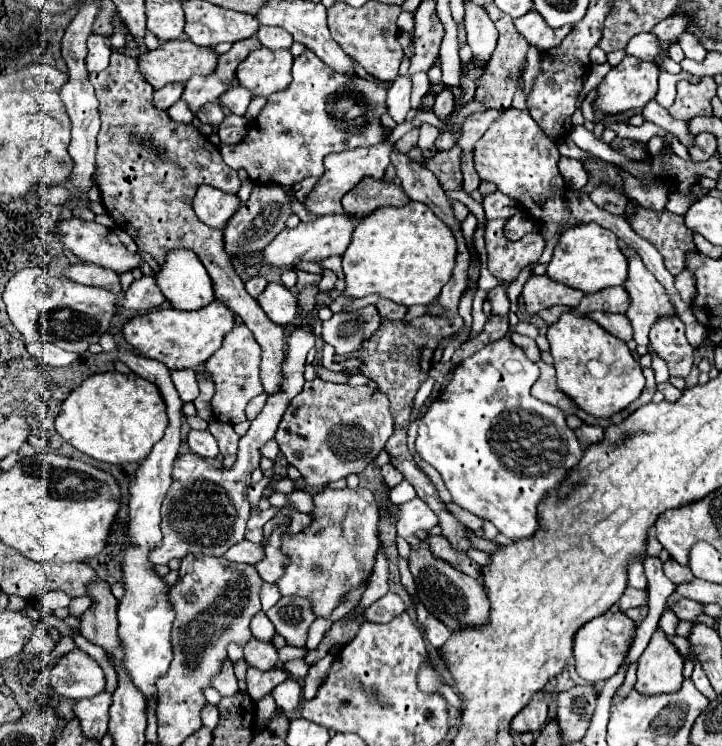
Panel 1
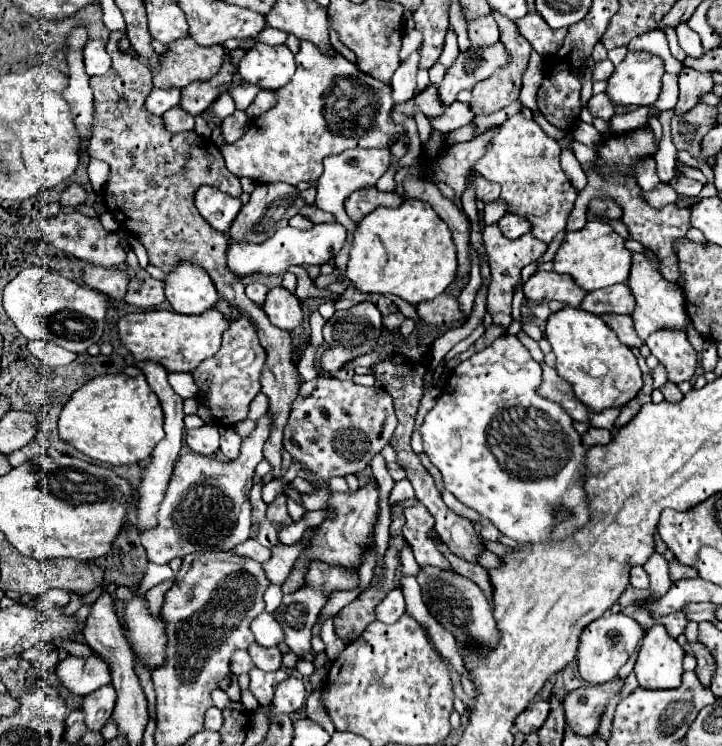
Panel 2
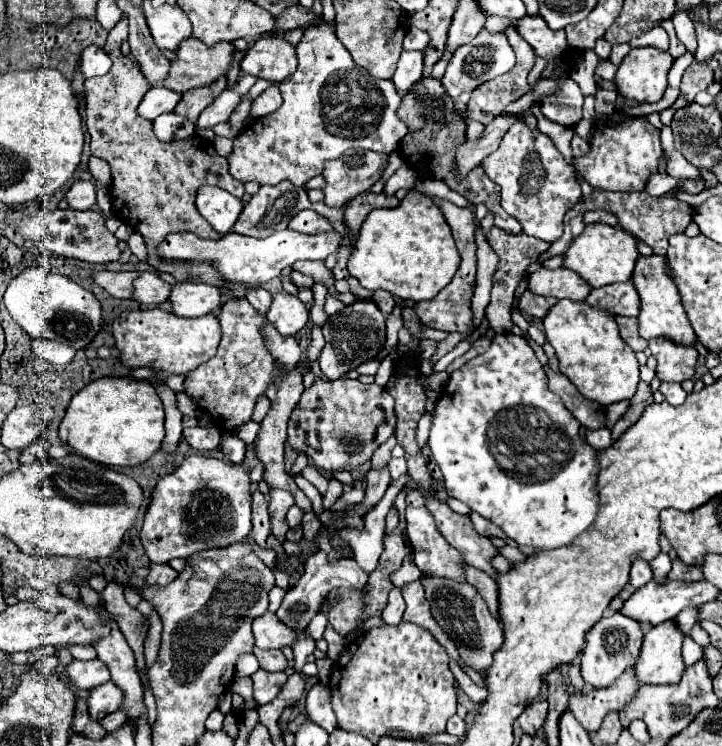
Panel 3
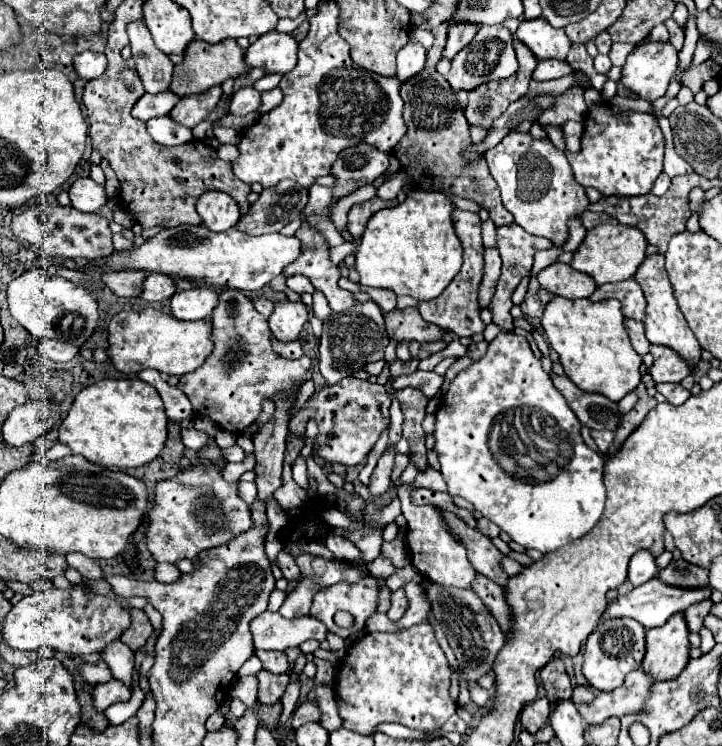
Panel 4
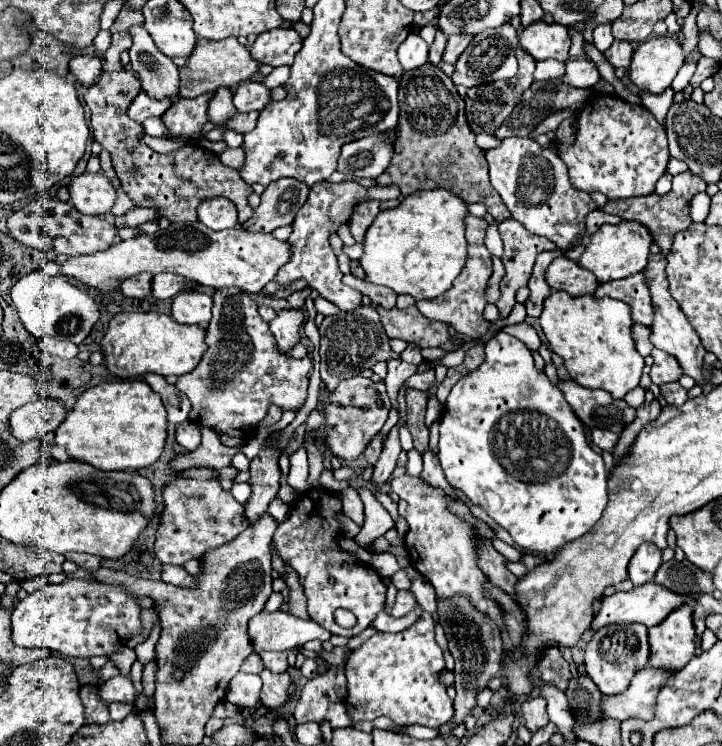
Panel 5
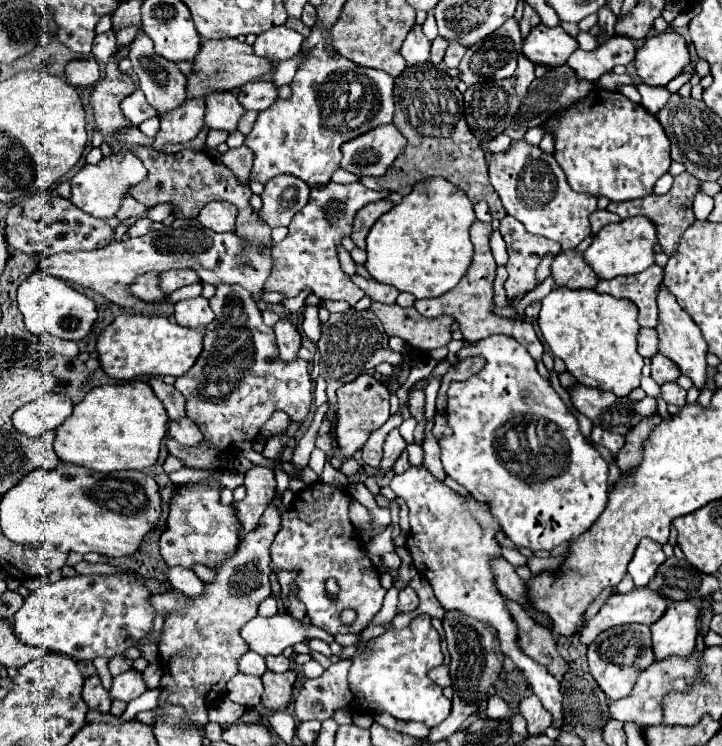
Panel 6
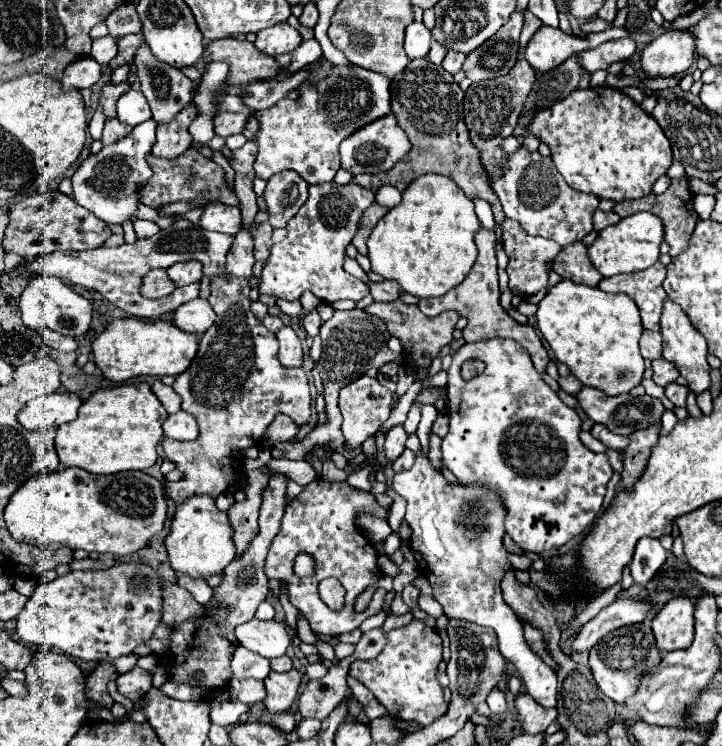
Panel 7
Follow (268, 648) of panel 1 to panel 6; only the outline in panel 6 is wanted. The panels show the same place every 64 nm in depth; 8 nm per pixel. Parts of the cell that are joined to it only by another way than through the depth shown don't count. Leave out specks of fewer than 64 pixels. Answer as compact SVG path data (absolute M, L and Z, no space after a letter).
M280 654L280 656L266 656L266 664L268 664L268 670L272 672L284 672L284 670L290 670L290 658Z

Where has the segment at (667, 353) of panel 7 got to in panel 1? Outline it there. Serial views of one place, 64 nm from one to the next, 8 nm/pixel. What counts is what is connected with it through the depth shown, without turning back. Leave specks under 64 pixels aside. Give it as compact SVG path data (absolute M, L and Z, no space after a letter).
M624 248L622 252L628 258L628 278L624 282L624 288L632 300L626 316L630 318L630 324L634 328L634 340L638 344L646 344L652 324L656 324L656 320L676 316L676 308L670 302L666 288L644 266L636 250Z

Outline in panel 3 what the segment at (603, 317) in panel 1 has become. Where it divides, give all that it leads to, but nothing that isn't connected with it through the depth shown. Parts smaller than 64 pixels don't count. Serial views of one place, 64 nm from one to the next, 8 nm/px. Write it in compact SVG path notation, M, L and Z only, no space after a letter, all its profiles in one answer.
M616 316L616 322L620 326L620 334L624 342L634 348L634 352L642 352L648 348L648 342L638 334L638 320L636 318L626 318L626 316Z

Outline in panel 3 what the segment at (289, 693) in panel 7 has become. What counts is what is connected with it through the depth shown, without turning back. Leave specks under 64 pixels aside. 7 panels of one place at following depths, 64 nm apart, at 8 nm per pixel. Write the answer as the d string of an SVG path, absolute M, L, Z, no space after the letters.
M258 670L252 674L252 680L254 680L254 700L262 706L262 704L272 702L280 694L288 676L286 676L286 672L272 674L266 670Z

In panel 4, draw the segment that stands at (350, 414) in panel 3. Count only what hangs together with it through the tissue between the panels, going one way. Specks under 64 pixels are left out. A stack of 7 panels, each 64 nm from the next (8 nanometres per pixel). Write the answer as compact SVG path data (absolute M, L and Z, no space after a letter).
M348 376L334 386L324 386L314 392L302 410L288 422L290 432L304 436L304 426L312 416L318 422L318 454L332 464L338 462L344 466L358 466L374 448L380 432L390 424L390 398L382 384Z

